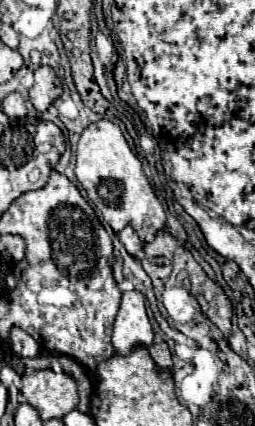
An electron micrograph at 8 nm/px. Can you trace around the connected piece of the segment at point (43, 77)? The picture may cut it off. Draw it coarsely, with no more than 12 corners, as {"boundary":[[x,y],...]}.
{"boundary":[[50,66],[34,72],[30,102],[46,112],[62,94],[62,84]]}

